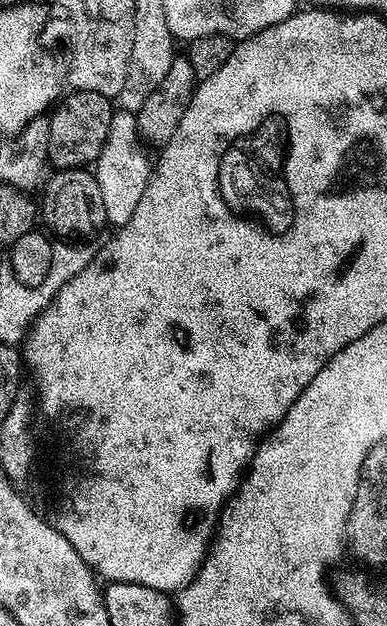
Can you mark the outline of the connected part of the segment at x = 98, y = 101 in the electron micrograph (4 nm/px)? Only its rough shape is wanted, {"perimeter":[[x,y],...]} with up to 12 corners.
{"perimeter":[[67,92],[49,114],[49,162],[97,161],[115,102]]}

